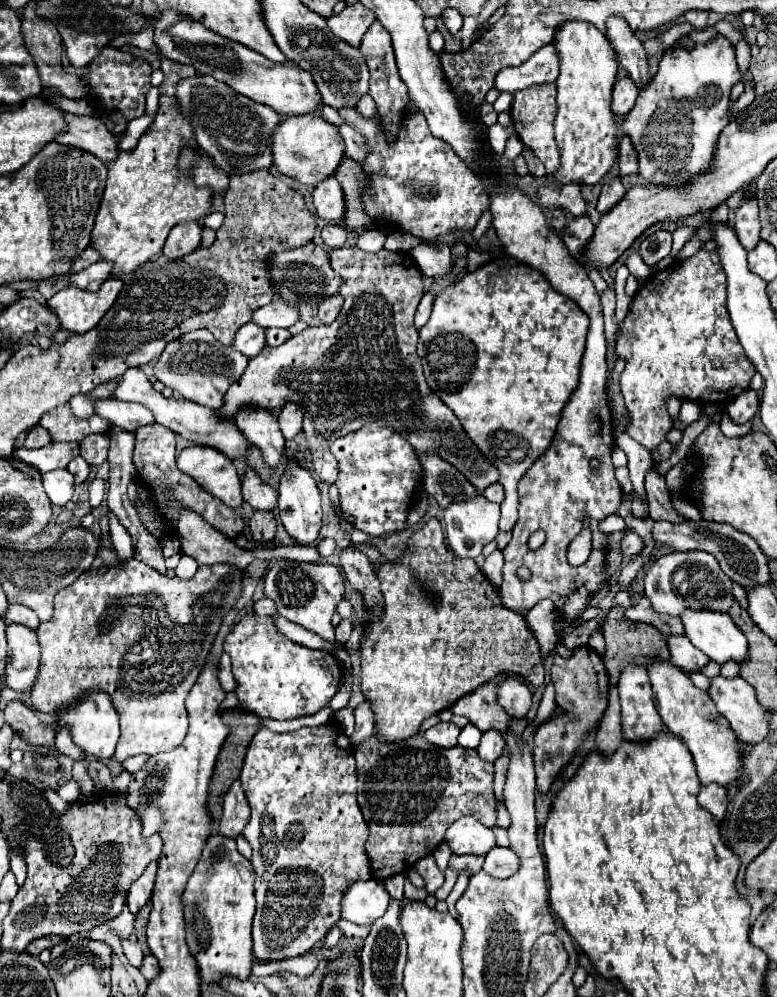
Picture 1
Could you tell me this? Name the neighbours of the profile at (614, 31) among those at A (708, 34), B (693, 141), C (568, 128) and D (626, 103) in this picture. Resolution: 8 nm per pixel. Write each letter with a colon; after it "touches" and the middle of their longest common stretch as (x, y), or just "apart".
A: apart
B: touches (646, 84)
C: touches (611, 47)
D: touches (634, 81)

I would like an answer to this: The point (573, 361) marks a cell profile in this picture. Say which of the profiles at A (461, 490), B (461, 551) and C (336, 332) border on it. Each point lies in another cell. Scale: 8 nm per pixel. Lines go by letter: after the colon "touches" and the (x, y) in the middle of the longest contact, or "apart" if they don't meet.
A: apart
B: touches (499, 517)
C: touches (452, 410)

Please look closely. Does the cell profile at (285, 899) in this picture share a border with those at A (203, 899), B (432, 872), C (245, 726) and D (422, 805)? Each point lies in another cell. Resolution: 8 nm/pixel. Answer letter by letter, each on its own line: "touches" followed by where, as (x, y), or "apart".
A: touches (255, 907)
B: apart
C: touches (246, 752)
D: touches (362, 813)

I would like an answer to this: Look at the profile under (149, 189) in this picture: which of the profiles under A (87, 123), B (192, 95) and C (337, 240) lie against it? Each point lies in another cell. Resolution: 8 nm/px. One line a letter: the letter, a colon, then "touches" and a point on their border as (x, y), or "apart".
A: touches (114, 157)
B: touches (181, 111)
C: apart

